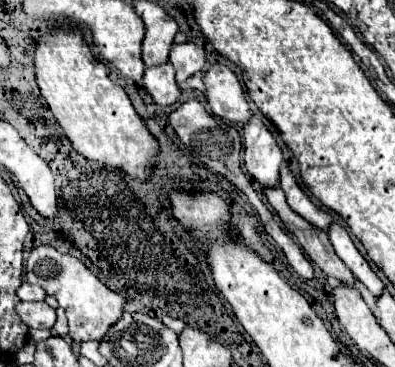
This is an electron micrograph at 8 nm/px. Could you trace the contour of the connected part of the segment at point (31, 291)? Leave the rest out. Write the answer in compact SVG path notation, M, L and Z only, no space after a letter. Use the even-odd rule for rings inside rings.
M23 282L17 290L17 296L19 296L19 300L43 300L47 294L41 286L33 286L33 284Z

